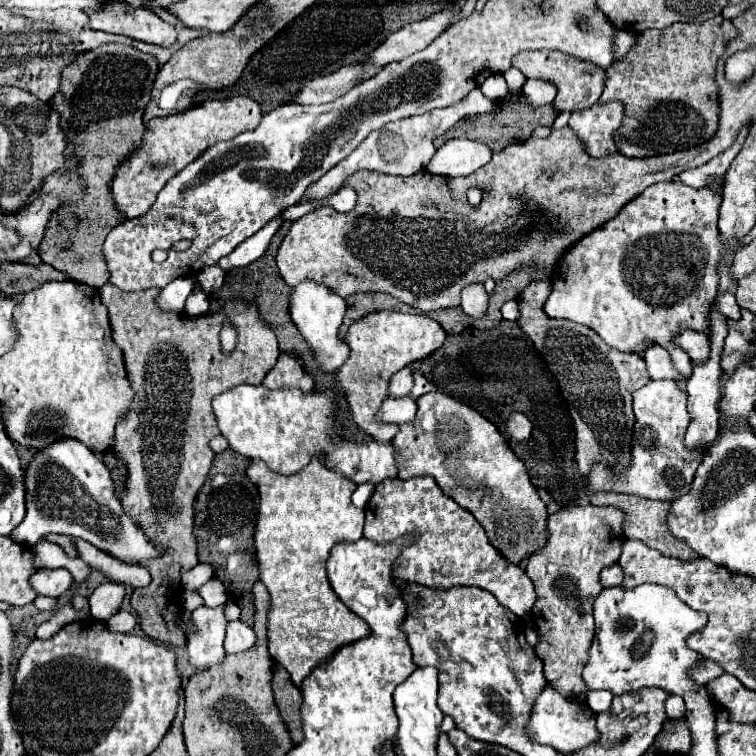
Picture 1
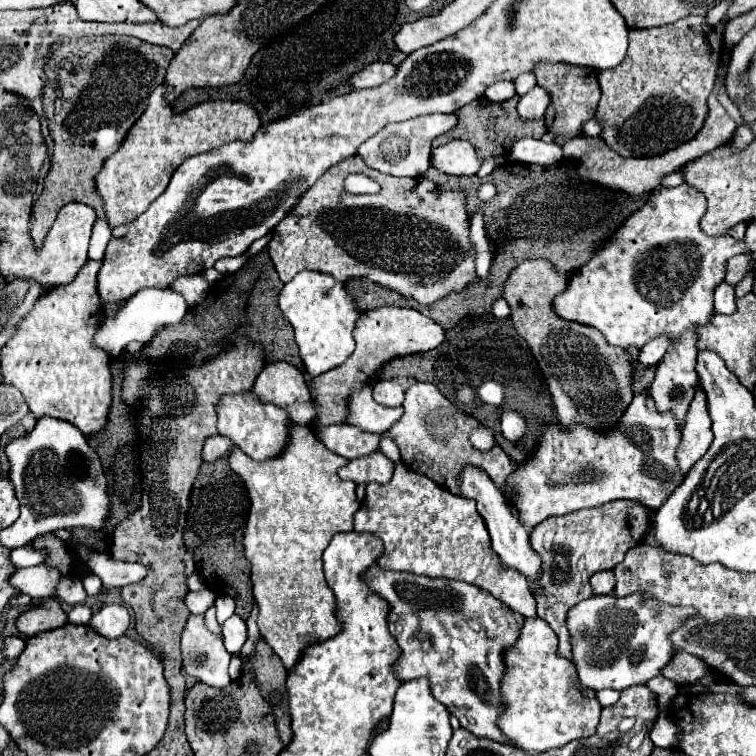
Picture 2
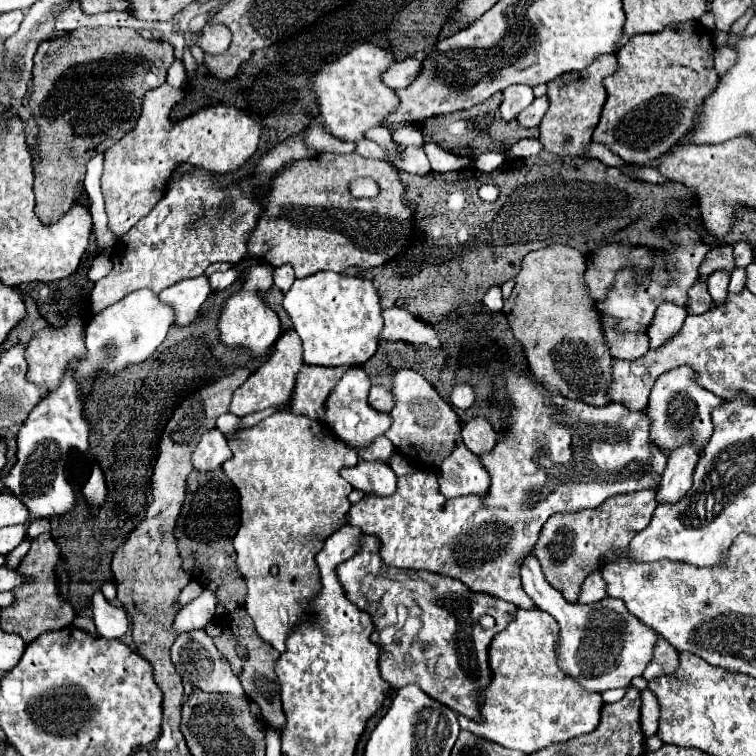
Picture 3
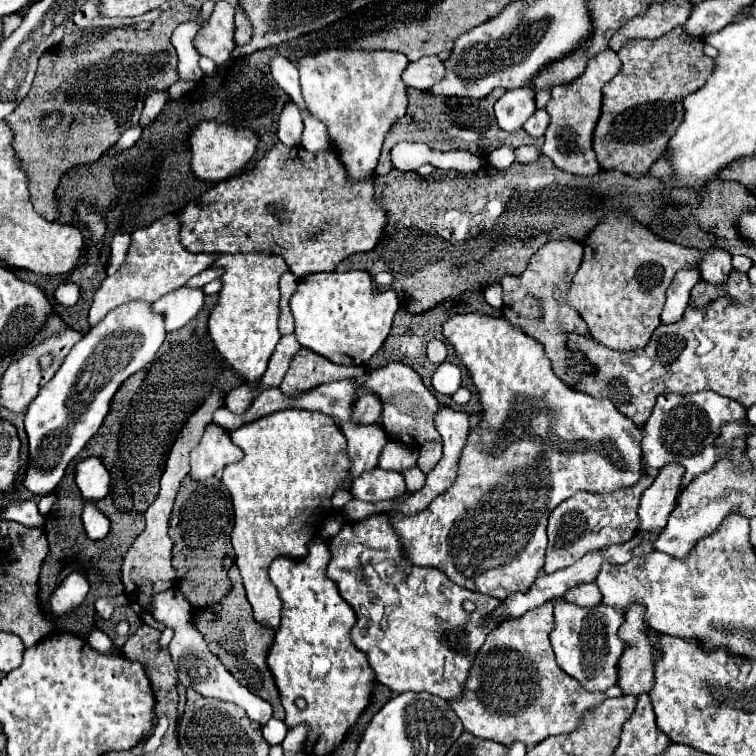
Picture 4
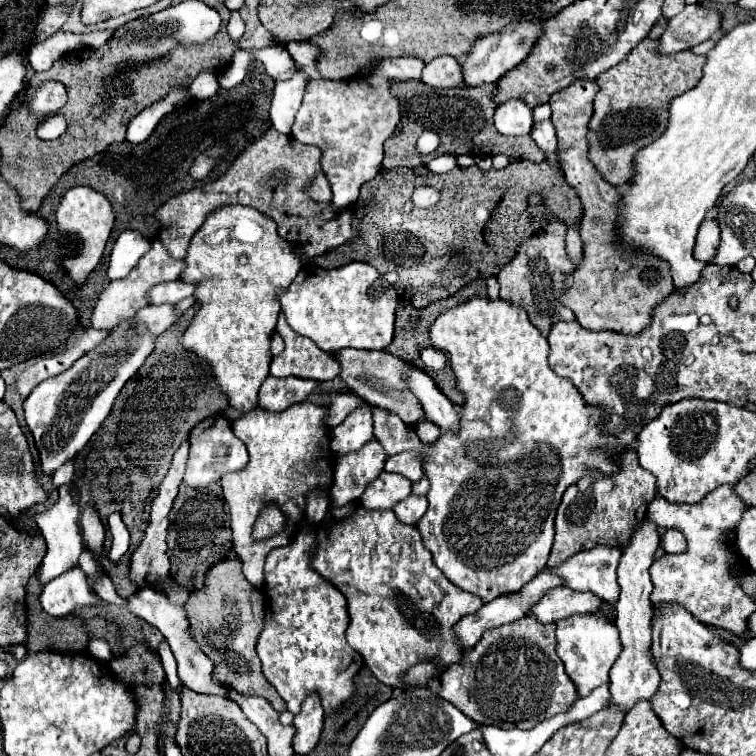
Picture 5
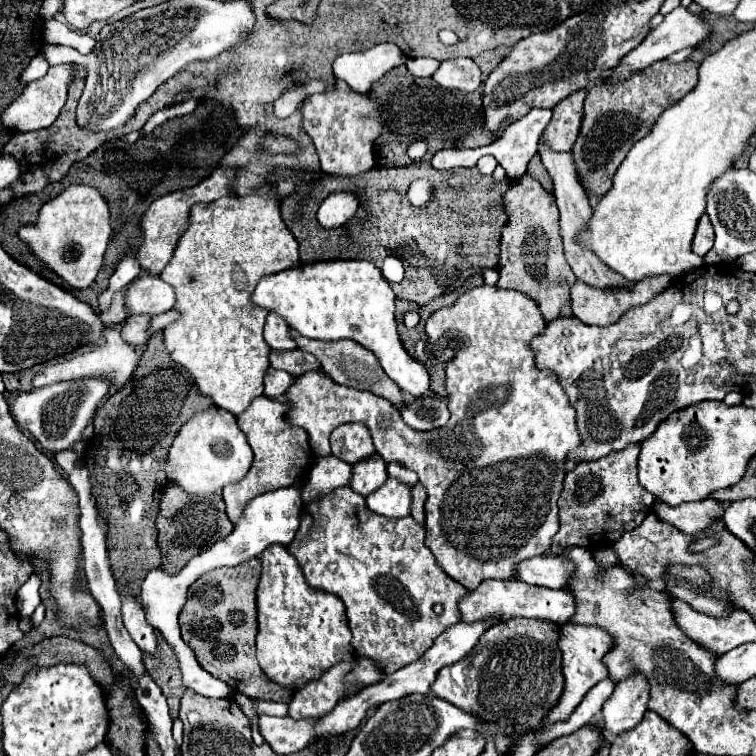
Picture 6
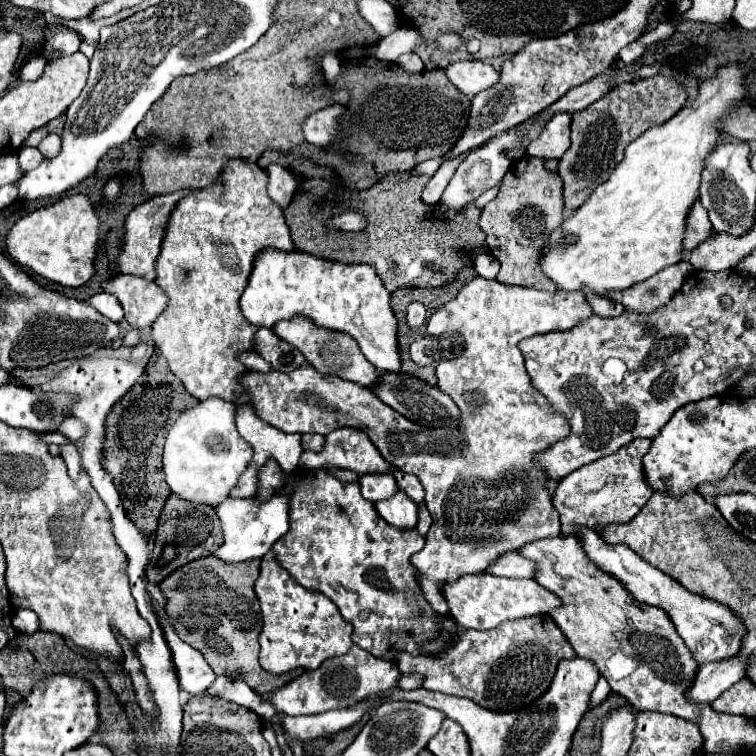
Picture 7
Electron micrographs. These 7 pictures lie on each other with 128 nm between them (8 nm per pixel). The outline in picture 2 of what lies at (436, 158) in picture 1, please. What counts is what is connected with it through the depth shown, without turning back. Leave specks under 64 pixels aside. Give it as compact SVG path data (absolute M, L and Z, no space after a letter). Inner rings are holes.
M452 140L432 150L432 166L444 174L474 176L480 168L480 158L470 142Z

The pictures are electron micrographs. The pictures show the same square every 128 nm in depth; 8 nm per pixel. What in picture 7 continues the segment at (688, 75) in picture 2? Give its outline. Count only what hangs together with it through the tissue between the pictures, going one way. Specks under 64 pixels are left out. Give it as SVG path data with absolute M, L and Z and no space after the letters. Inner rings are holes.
M666 76L632 80L612 88L598 102L572 116L572 146L564 152L558 164L558 174L564 184L564 208L576 210L590 192L602 184L614 166L622 160L624 148L652 126L670 120L686 102L686 92Z

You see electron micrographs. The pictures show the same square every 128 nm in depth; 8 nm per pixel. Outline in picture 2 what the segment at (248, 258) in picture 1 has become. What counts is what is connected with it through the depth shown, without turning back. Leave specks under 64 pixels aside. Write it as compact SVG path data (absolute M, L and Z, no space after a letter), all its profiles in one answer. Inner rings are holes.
M246 254L236 256L236 258L220 258L220 260L214 264L214 268L216 268L218 272L222 272L222 274L234 274L238 268L242 268L244 262L246 262Z

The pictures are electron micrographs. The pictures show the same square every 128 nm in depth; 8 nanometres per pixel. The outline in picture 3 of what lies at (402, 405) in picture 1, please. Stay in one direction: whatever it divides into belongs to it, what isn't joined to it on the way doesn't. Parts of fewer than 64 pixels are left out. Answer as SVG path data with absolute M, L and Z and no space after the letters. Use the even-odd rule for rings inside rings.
M350 368L324 402L324 422L340 440L356 448L366 448L368 444L372 444L372 440L376 440L376 436L382 436L390 428L390 416L370 408L368 390L370 380L366 372L362 368Z

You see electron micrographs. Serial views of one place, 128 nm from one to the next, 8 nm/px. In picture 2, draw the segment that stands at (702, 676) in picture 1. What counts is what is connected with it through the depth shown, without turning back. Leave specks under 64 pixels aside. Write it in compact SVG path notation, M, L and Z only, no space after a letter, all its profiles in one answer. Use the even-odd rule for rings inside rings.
M676 650L670 664L662 670L662 676L676 684L690 684L690 682L702 678L706 674L706 670L708 670L708 666L700 658L686 654L682 650Z

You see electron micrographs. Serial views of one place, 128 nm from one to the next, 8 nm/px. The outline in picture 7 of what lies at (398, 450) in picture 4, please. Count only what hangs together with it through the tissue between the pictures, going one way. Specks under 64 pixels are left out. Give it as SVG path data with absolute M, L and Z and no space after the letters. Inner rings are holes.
M394 470L394 478L398 482L398 486L406 492L408 498L412 498L418 506L424 504L424 486L420 484L420 480L412 474L404 474L402 470Z

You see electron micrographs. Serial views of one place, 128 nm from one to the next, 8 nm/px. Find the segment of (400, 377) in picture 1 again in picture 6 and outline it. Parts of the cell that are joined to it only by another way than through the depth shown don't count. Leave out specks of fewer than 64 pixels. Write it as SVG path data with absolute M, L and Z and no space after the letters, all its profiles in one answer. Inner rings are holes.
M358 422L338 426L330 436L330 446L332 454L348 464L356 464L376 454L368 428Z

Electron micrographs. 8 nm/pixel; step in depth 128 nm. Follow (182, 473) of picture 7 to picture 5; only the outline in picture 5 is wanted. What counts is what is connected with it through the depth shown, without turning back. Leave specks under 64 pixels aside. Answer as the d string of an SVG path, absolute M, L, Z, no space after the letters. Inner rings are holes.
M222 414L210 416L208 420L202 420L200 424L196 424L196 428L192 428L190 432L188 444L190 444L190 456L186 464L184 482L192 488L204 488L212 482L218 482L228 472L238 472L240 468L246 468L248 464L248 450L244 448L244 442L236 438L236 434L232 432L230 420L224 418Z

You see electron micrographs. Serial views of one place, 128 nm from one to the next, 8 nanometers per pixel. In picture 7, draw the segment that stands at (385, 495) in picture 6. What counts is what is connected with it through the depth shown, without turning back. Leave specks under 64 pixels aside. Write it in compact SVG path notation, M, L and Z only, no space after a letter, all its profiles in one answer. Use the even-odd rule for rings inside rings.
M398 490L398 494L394 494L392 498L388 500L382 500L376 504L376 510L378 514L394 528L398 530L412 530L416 528L416 522L418 522L418 508L416 504L404 494Z

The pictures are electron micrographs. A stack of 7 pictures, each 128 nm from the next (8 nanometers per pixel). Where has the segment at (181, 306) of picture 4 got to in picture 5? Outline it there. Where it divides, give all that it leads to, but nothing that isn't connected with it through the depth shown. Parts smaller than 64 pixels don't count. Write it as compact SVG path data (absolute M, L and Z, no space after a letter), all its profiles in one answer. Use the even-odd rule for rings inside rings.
M162 304L162 306L144 306L140 312L136 312L134 320L140 320L154 336L160 336L166 328L170 328L176 322L174 306Z

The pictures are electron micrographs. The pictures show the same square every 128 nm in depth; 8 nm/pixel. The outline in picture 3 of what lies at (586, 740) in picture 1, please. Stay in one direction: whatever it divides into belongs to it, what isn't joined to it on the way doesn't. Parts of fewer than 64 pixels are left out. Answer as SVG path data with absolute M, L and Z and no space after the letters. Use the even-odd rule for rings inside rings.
M538 608L518 610L514 620L494 636L488 648L492 676L490 684L480 692L480 720L468 720L458 714L460 728L524 754L592 732L600 722L602 696L584 690L558 668L554 654L556 640L558 622L548 612Z

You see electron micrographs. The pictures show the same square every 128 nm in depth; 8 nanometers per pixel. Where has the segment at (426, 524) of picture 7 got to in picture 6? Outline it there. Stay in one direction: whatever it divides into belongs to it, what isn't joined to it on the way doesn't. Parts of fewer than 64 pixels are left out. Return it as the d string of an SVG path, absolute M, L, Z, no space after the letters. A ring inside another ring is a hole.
M418 482L414 488L412 488L412 518L424 526L424 500L426 500L426 492L422 488L422 484Z

